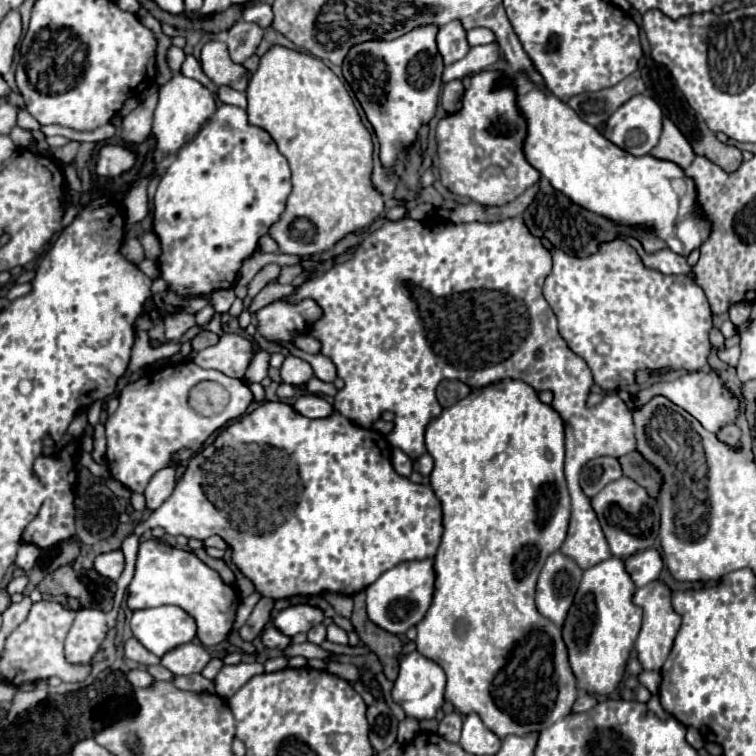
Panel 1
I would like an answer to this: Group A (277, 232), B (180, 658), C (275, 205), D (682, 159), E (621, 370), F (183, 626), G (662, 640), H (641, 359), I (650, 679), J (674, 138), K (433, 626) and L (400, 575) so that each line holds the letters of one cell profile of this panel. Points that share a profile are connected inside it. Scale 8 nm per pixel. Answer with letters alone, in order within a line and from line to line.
A
B
C
D J
E H
F
G
I
K
L

